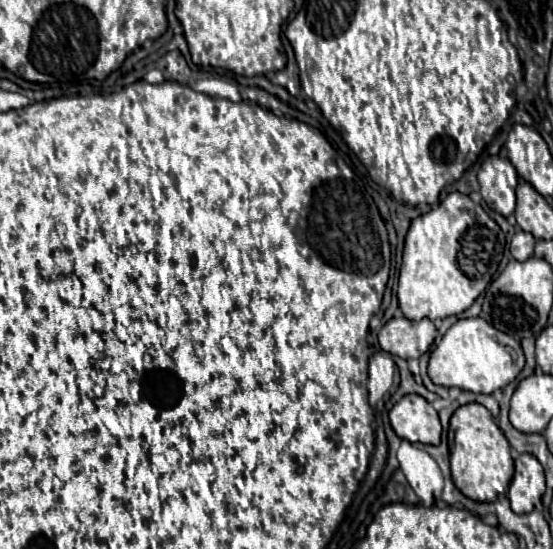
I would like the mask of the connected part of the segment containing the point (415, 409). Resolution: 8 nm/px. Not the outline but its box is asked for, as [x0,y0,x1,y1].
[389,395,443,445]

